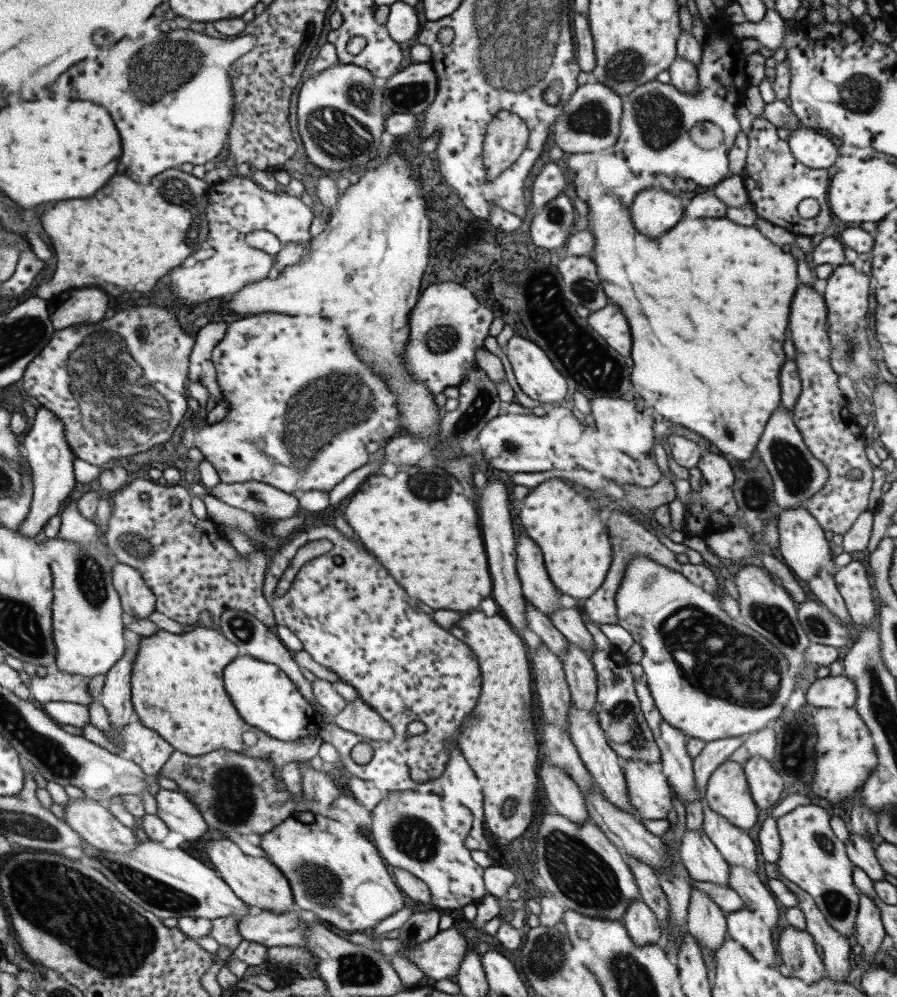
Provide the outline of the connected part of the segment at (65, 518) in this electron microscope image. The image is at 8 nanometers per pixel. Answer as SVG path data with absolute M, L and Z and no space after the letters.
M70 501L70 505L64 507L60 516L61 525L57 538L73 540L73 542L79 542L79 544L87 544L100 533L96 524L88 520L78 510L77 502Z

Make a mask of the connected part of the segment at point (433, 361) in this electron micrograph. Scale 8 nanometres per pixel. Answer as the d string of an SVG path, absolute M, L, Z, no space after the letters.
M454 282L432 284L428 286L418 300L415 308L409 314L409 337L407 347L403 352L403 362L407 364L411 378L421 380L432 394L440 394L449 386L458 386L462 377L467 375L474 367L478 367L474 352L477 348L484 348L484 338L489 335L490 327L495 319L494 312L482 306L470 290L458 286Z

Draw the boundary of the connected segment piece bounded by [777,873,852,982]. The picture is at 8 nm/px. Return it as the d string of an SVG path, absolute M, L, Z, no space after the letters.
M782 873L777 878L781 880L797 896L797 907L804 913L806 918L806 932L820 944L824 952L824 964L827 976L831 980L846 981L850 972L850 950L852 944L848 943L848 936L840 934L837 930L826 923L820 909L816 906L815 900L798 885L788 880Z

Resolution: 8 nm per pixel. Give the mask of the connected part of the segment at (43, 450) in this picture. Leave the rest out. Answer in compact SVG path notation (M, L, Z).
M41 406L30 421L30 432L20 438L23 458L27 460L33 479L33 499L27 519L18 526L23 537L41 537L47 520L58 515L58 510L69 500L77 485L73 462L76 458L66 440L66 431L57 416Z

